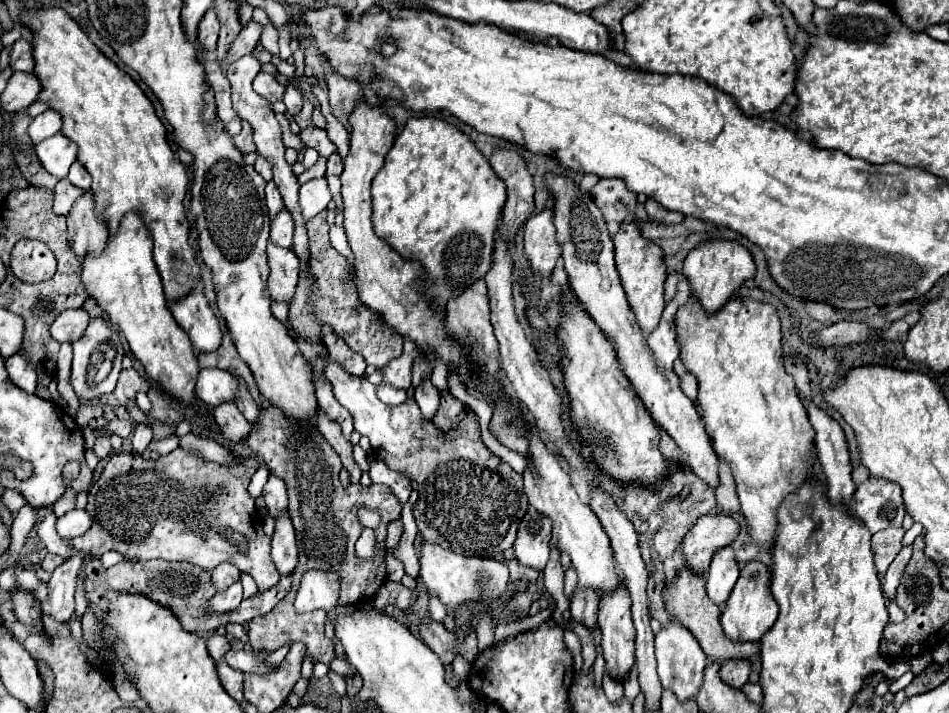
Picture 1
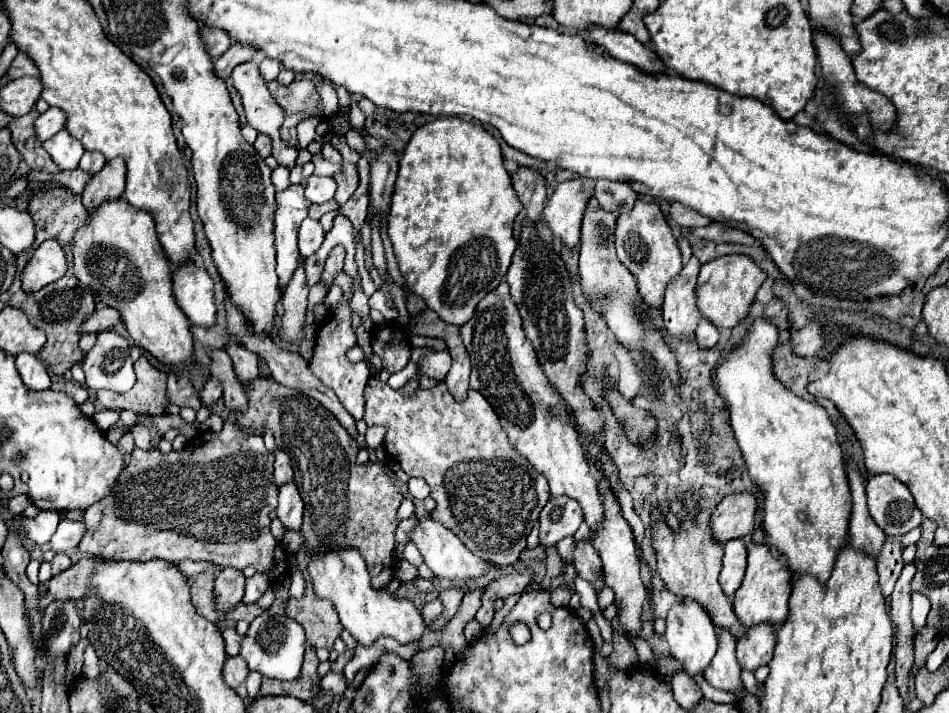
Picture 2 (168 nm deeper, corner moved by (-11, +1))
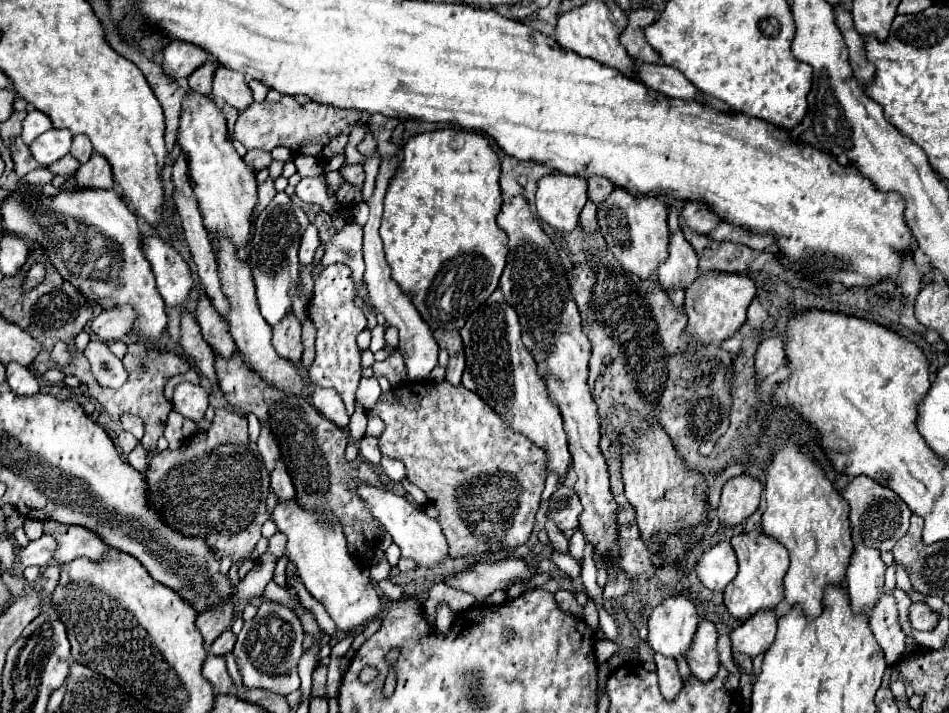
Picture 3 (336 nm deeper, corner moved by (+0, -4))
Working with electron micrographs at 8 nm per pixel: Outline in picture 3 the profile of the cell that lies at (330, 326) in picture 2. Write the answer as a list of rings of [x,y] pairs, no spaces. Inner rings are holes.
[[[340,262],[340,264],[332,264],[322,270],[320,278],[314,284],[314,294],[308,302],[308,316],[312,318],[312,322],[316,326],[316,358],[314,358],[314,364],[310,366],[310,378],[320,386],[334,388],[340,394],[340,398],[344,400],[348,416],[354,414],[354,394],[358,390],[360,372],[362,372],[360,348],[356,346],[356,336],[368,326],[368,318],[366,318],[364,310],[354,304],[354,298],[356,298],[356,290],[354,290],[354,282],[352,282],[352,270]]]

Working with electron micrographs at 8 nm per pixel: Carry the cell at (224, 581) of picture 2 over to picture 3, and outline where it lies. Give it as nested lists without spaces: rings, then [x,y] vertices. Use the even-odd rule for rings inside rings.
[[[228,600],[220,606],[214,606],[210,610],[204,610],[198,614],[196,618],[196,626],[200,630],[200,634],[204,636],[204,644],[206,648],[210,648],[210,644],[224,632],[230,628],[232,624],[232,614],[234,614],[234,600]]]

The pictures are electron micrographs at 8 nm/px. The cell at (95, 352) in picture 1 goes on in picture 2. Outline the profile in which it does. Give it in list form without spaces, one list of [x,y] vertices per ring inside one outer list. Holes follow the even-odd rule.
[[[117,331],[99,333],[95,347],[87,353],[87,359],[83,361],[83,371],[87,375],[89,389],[127,393],[135,385],[129,341]]]

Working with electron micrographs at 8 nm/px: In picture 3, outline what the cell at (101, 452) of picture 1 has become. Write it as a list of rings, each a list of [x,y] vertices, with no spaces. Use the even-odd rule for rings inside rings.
[[[122,432],[122,434],[118,436],[118,446],[122,448],[122,452],[124,452],[124,454],[132,452],[136,444],[138,444],[138,440],[136,440],[136,438],[134,438],[130,432]]]

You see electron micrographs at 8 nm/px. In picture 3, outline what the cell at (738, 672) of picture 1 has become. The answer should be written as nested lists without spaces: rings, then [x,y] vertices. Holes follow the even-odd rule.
[[[762,610],[750,616],[746,622],[742,622],[742,626],[730,632],[732,652],[750,658],[766,652],[776,636],[776,620],[778,616],[774,610]]]

